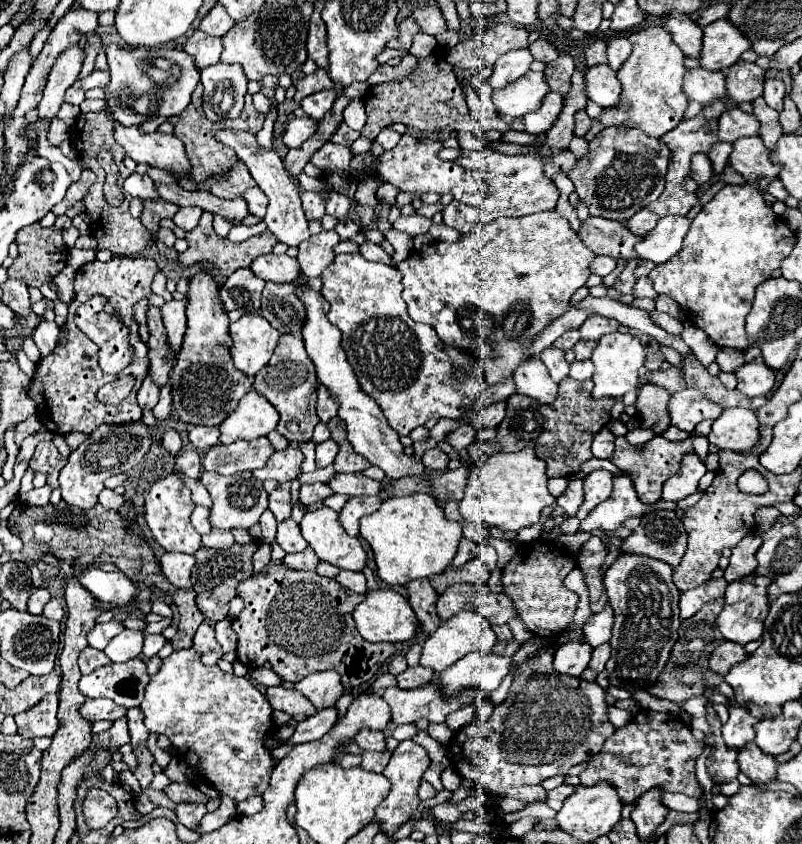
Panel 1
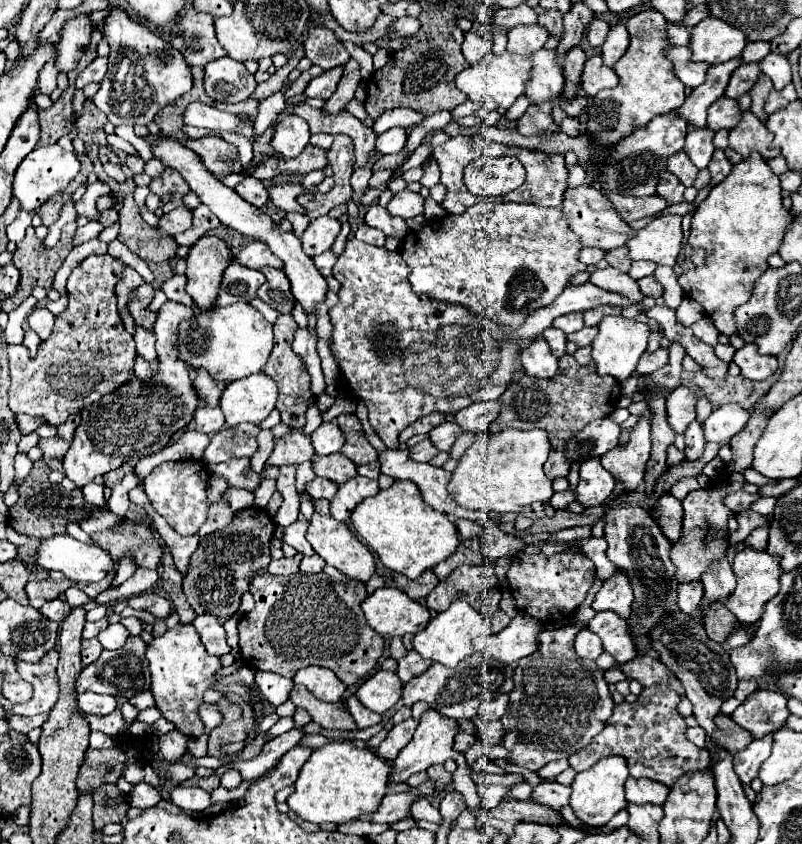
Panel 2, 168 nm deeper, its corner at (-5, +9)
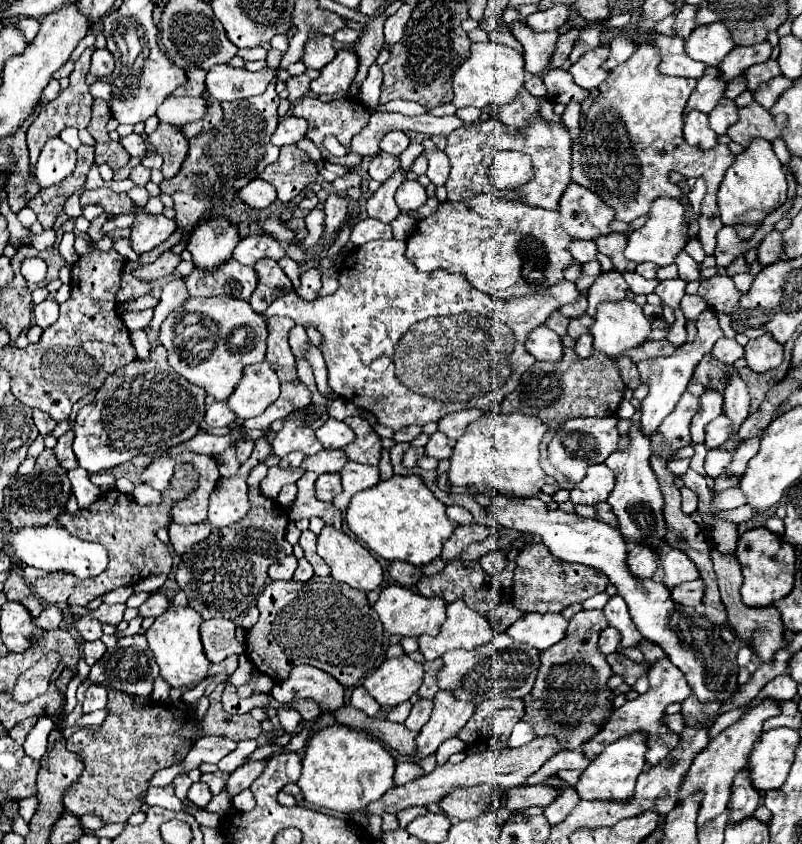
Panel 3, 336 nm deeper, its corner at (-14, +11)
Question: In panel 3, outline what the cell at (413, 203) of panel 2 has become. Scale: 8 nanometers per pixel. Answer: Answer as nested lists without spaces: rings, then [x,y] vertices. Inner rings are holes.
[[[405,180],[395,194],[395,202],[401,210],[419,210],[427,202],[425,186],[417,180]]]

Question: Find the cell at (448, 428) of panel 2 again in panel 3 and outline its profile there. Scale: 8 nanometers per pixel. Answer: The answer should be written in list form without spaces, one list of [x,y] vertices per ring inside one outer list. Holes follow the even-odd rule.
[[[439,430],[429,436],[429,442],[427,442],[427,446],[425,446],[427,456],[433,456],[433,458],[437,458],[437,460],[449,458],[449,456],[453,454],[453,448],[455,448],[455,440],[453,440],[453,438],[447,438],[447,436],[441,434]]]

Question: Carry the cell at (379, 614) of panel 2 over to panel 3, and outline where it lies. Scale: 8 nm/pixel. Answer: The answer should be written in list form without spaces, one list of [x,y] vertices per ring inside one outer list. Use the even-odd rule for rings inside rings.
[[[391,584],[385,590],[381,590],[379,600],[375,602],[375,612],[379,614],[379,620],[385,628],[385,632],[389,634],[399,634],[399,636],[437,636],[445,618],[445,602],[441,598],[425,598],[421,594],[415,594],[413,590],[399,586],[399,584]]]

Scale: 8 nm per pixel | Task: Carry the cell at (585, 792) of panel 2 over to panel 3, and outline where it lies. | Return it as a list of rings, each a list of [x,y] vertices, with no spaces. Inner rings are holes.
[[[641,734],[619,738],[619,742],[613,742],[611,746],[607,746],[607,750],[603,750],[603,754],[599,758],[595,758],[595,762],[591,762],[587,766],[587,770],[581,774],[581,778],[579,778],[577,786],[575,786],[581,800],[625,804],[633,796],[637,776],[643,772],[645,750],[647,750],[647,746],[645,746]]]

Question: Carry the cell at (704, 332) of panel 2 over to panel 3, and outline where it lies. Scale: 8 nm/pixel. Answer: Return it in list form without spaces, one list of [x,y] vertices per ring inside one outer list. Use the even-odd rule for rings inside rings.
[[[713,310],[709,312],[703,312],[697,320],[697,338],[693,344],[683,344],[675,350],[673,356],[667,356],[667,358],[653,358],[653,360],[645,360],[645,362],[639,362],[637,370],[639,370],[639,376],[641,376],[641,382],[649,386],[649,394],[647,398],[641,402],[641,432],[645,436],[651,436],[659,424],[673,412],[675,404],[679,402],[681,394],[685,392],[689,380],[691,380],[691,374],[697,366],[697,362],[711,352],[713,344],[723,336],[721,328],[719,328],[719,320],[717,320],[717,314]]]

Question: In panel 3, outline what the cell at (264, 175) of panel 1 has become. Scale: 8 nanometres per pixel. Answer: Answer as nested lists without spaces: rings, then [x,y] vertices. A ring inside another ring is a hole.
[[[171,96],[159,106],[157,118],[161,122],[167,122],[167,124],[183,126],[187,122],[203,120],[207,110],[209,110],[209,102],[207,102],[205,96],[201,96],[201,98],[189,98],[189,96],[179,96],[177,98],[177,96]]]

